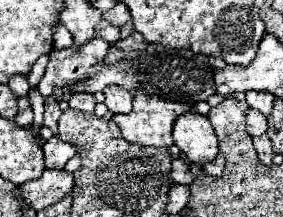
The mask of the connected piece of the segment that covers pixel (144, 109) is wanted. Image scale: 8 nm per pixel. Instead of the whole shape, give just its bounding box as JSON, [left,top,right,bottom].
[113,88,193,148]

